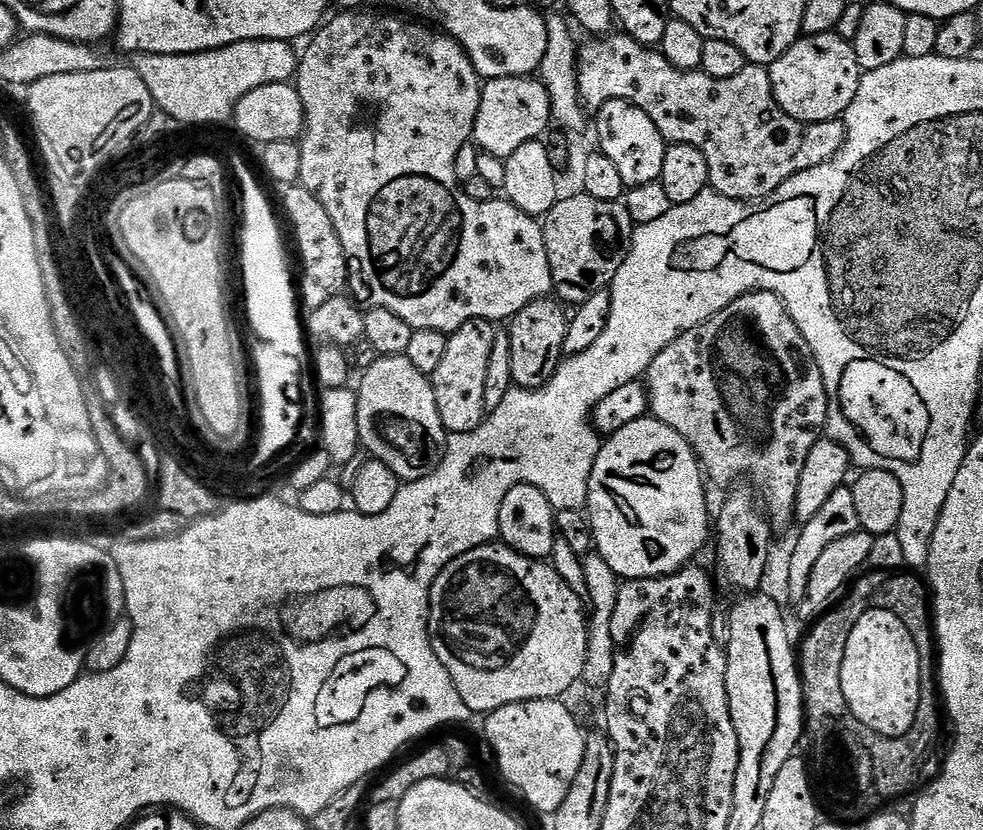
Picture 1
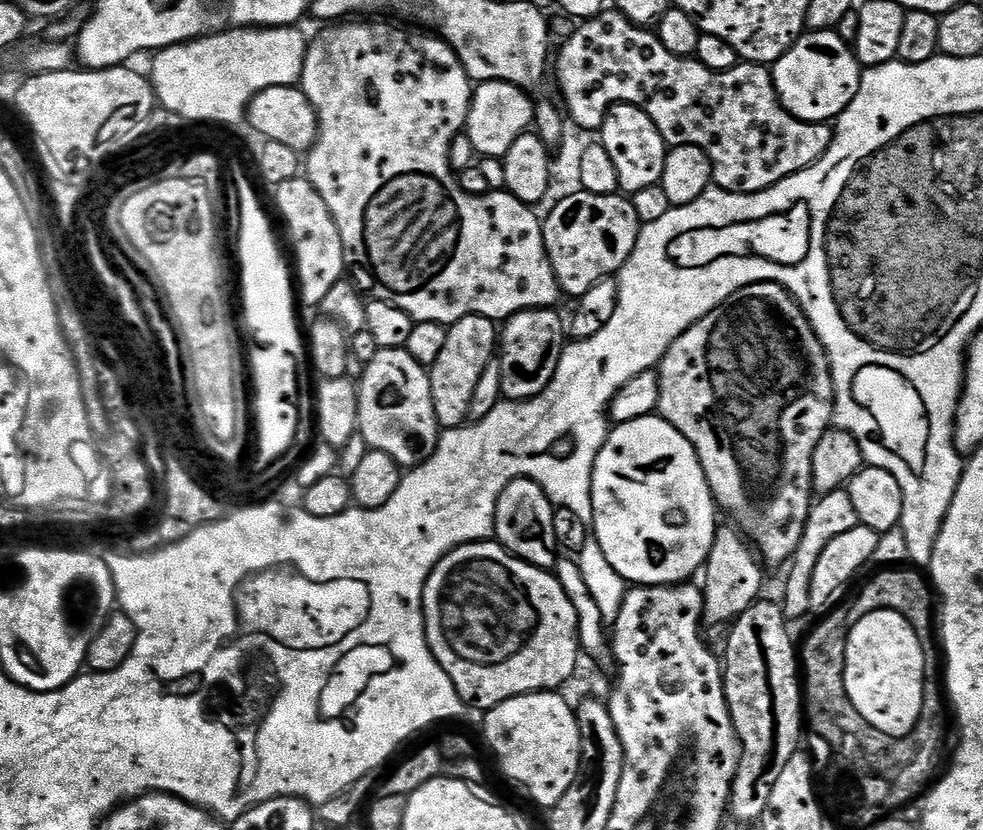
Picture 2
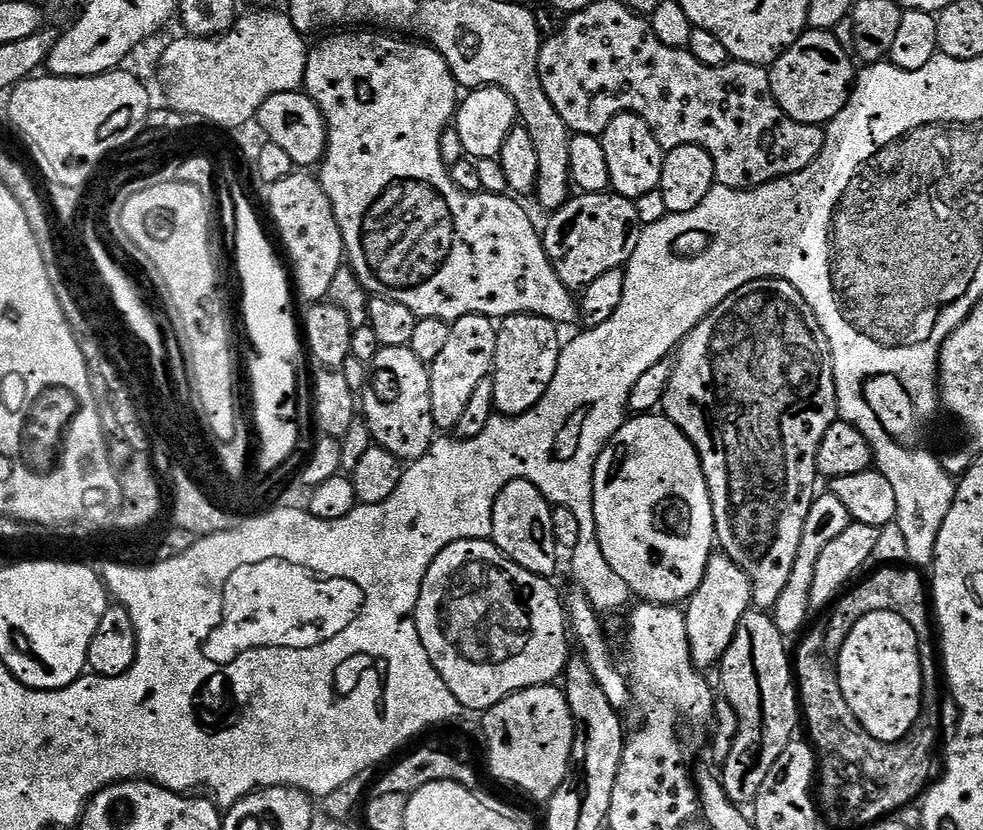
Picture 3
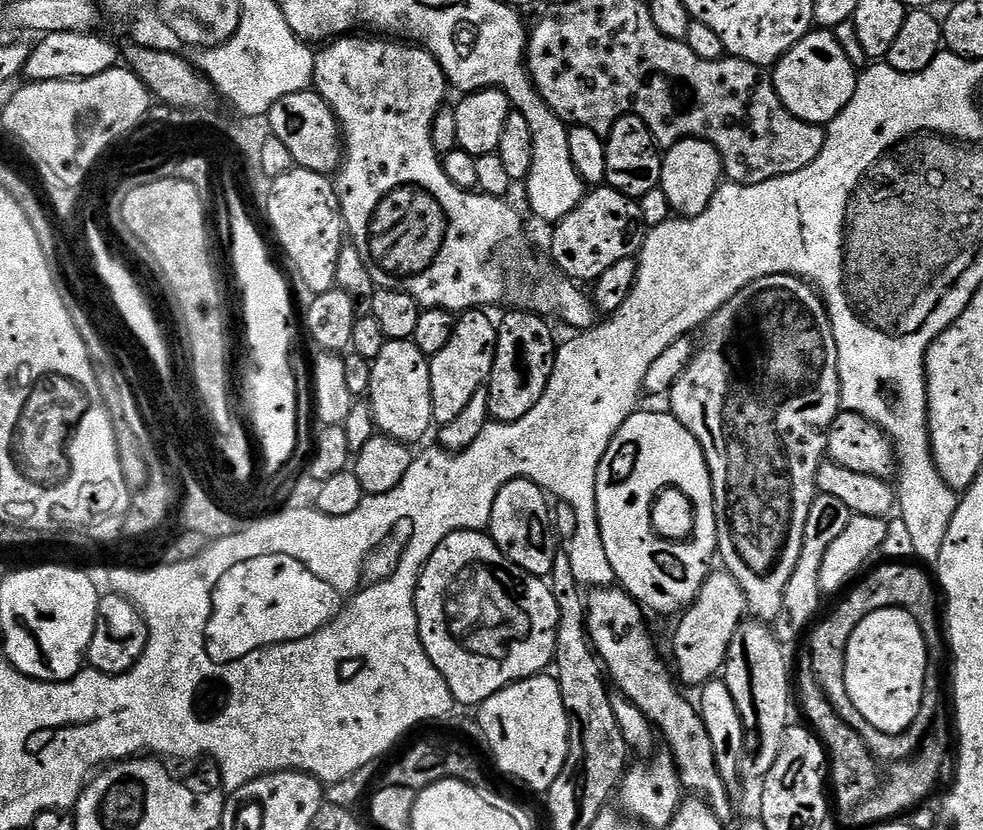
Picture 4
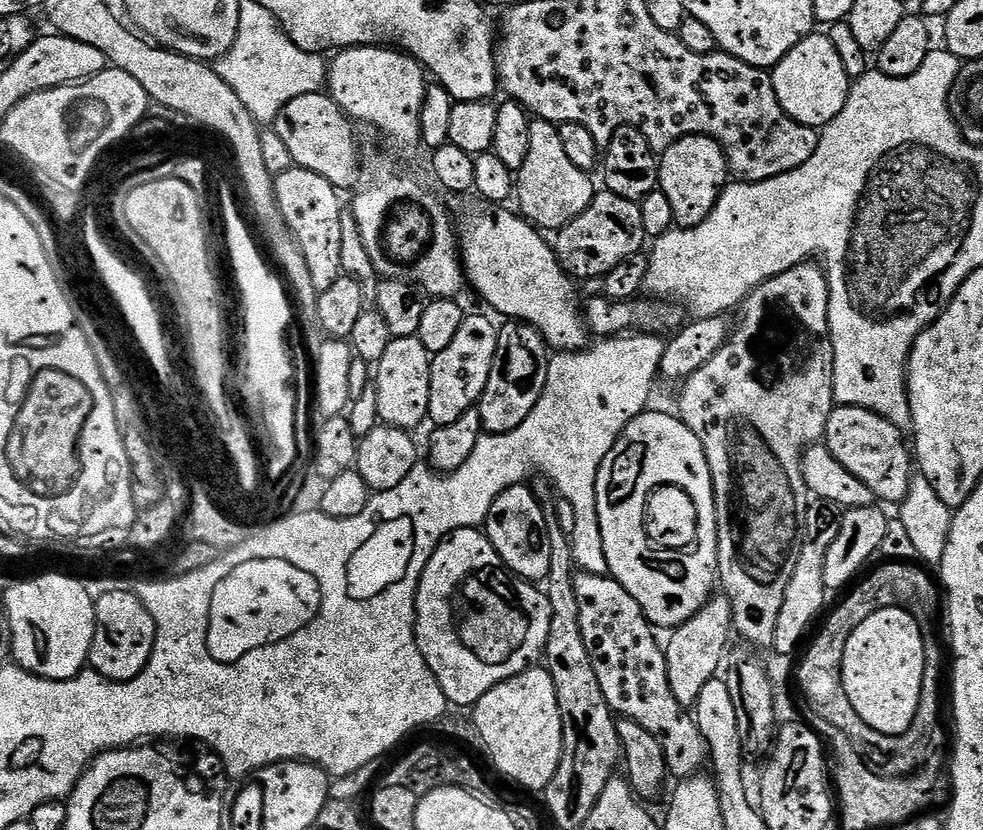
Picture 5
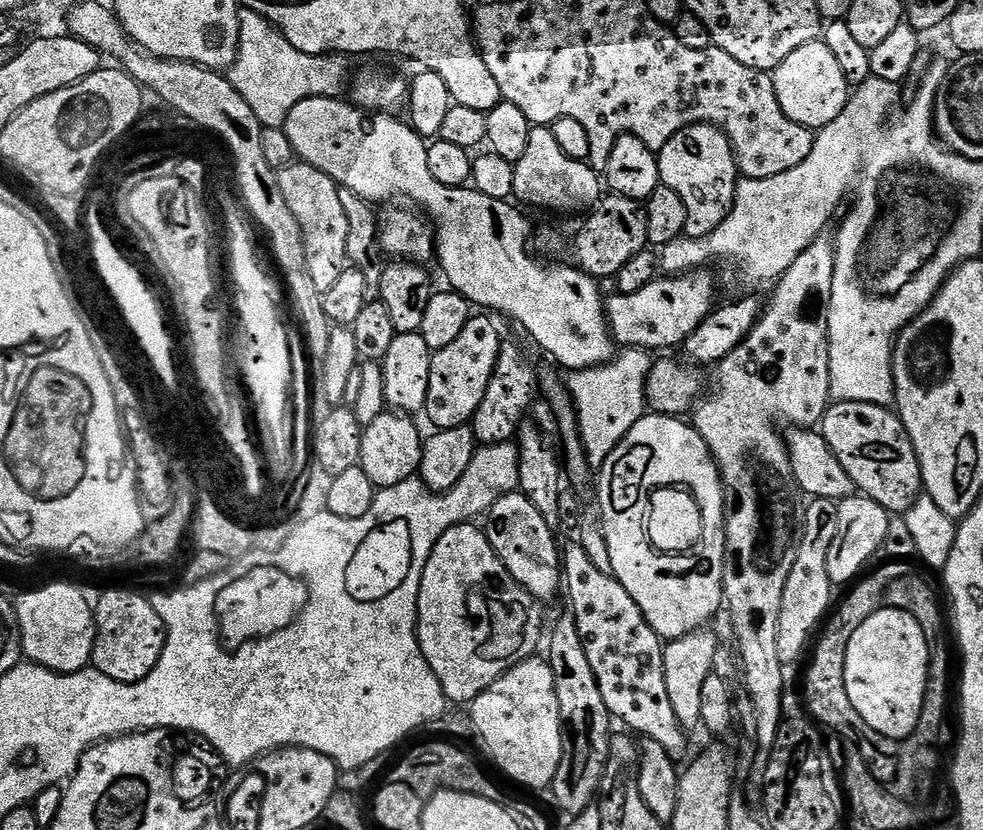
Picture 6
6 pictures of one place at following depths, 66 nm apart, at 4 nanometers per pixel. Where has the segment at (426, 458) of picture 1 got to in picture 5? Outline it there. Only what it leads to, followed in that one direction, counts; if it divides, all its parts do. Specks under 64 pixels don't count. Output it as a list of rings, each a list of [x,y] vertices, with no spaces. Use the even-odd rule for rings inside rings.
[[[419,335],[397,336],[386,346],[386,354],[376,361],[374,383],[378,394],[378,414],[389,428],[413,430],[428,420],[432,356],[422,346]]]

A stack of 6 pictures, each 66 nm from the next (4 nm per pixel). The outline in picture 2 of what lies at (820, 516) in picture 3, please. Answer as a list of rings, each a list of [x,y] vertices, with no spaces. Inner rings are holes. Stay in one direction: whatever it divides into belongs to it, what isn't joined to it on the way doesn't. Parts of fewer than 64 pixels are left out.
[[[846,490],[825,492],[813,503],[810,514],[806,518],[806,530],[802,530],[802,542],[798,542],[798,550],[790,559],[792,569],[789,570],[788,574],[786,573],[786,598],[782,607],[784,615],[789,621],[795,622],[795,620],[800,620],[803,616],[809,615],[810,582],[814,578],[814,566],[818,566],[818,558],[822,558],[822,550],[826,550],[826,546],[830,546],[830,542],[834,542],[834,538],[838,538],[838,534],[846,534],[846,530],[854,530],[854,526],[859,523],[860,519],[854,510],[854,502],[850,502],[850,494]]]

